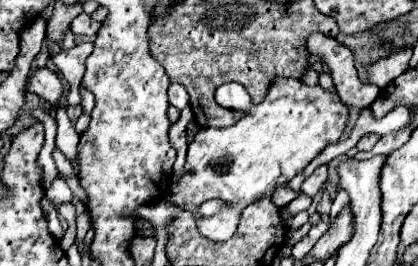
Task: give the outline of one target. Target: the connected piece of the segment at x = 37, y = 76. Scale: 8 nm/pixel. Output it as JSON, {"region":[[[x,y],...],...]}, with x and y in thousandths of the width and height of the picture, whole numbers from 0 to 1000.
{"region":[[[89,256],[65,301],[65,346],[84,346],[108,383],[141,391],[141,368],[151,361],[151,316],[136,271],[117,256]]]}

